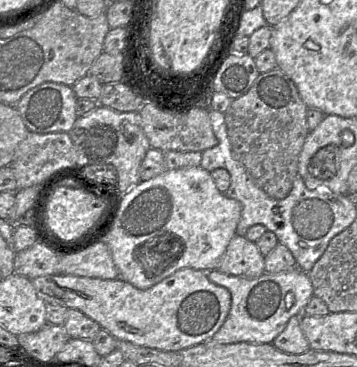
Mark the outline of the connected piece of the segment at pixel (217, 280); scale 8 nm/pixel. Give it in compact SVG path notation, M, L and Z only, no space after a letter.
M298 268L275 274L265 272L258 278L228 275L217 269L207 272L207 276L211 282L228 289L231 294L228 316L211 337L213 342L219 344L272 343L291 317L302 315L305 306L313 297L313 287L308 273Z

